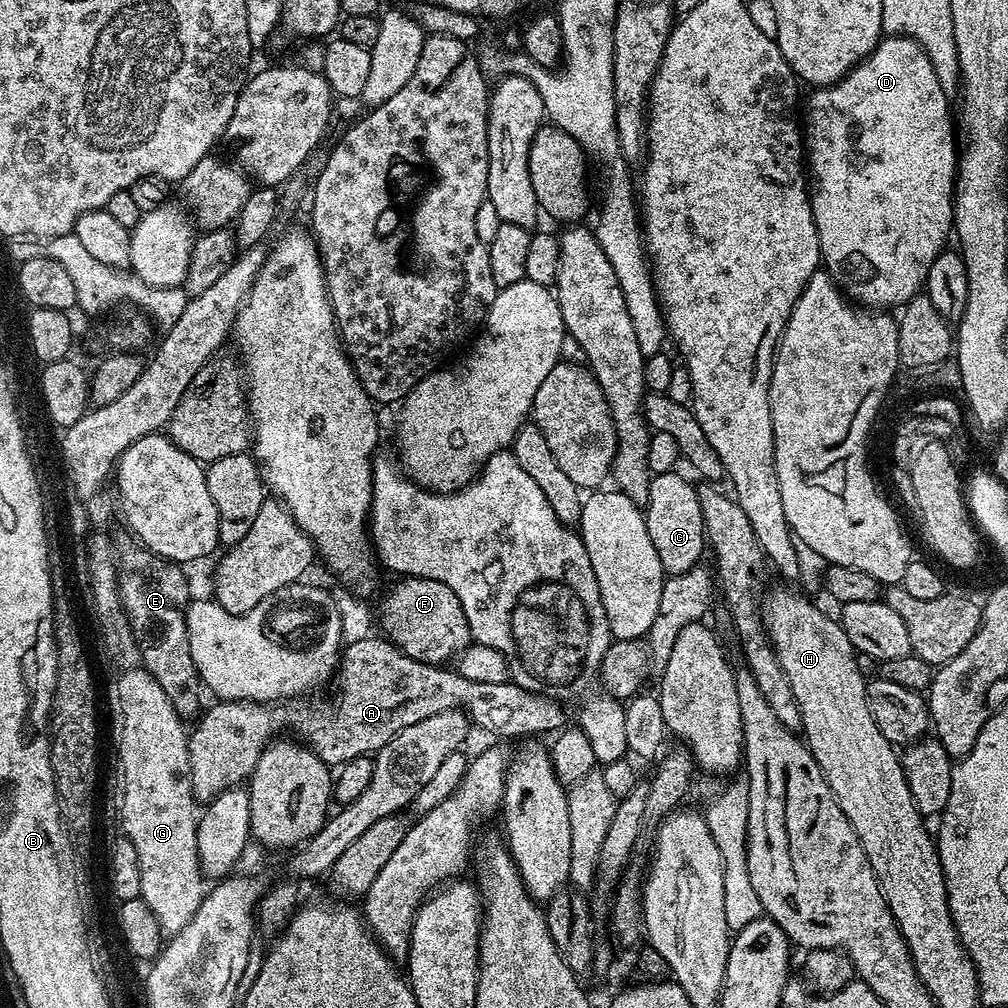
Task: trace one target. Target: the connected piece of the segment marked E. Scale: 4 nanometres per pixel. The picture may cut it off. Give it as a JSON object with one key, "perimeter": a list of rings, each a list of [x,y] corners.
{"perimeter":[[[124,534],[124,537],[118,540],[120,605],[128,615],[128,625],[132,627],[136,645],[140,648],[142,666],[156,679],[158,686],[162,686],[162,690],[166,690],[170,702],[175,706],[181,717],[189,718],[188,716],[192,715],[192,717],[195,717],[201,711],[201,708],[200,696],[196,693],[198,677],[194,666],[194,658],[190,654],[190,642],[188,641],[186,618],[184,617],[190,603],[188,580],[184,577],[184,572],[185,569],[181,565],[173,564],[171,560],[163,560],[161,556],[155,556],[150,549],[145,548],[131,535]]]}

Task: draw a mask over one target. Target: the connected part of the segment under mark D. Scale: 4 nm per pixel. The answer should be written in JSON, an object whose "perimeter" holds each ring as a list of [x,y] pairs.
{"perimeter":[[[885,35],[877,44],[876,48],[863,60],[861,64],[856,65],[848,75],[843,76],[837,84],[825,84],[817,87],[816,92],[808,100],[808,109],[803,109],[802,112],[802,139],[806,149],[806,168],[809,173],[812,172],[816,175],[816,184],[814,180],[814,187],[811,189],[810,195],[812,197],[812,213],[814,214],[814,222],[818,230],[818,238],[820,239],[820,258],[823,267],[832,273],[833,280],[840,285],[841,289],[846,293],[849,300],[855,302],[860,306],[888,306],[884,304],[897,304],[903,306],[917,295],[923,289],[926,278],[930,274],[930,266],[934,266],[934,258],[938,258],[938,254],[945,251],[946,245],[944,244],[954,232],[954,189],[956,186],[956,173],[958,171],[958,136],[954,131],[954,112],[948,109],[948,100],[950,100],[949,93],[944,91],[942,82],[938,82],[938,74],[934,74],[934,66],[930,66],[930,58],[926,54],[926,50],[922,47],[917,40],[912,40],[909,36],[889,36]]]}

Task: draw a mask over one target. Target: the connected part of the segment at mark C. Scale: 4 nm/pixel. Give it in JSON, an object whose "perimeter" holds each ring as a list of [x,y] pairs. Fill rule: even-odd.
{"perimeter":[[[673,470],[666,474],[655,474],[648,487],[648,503],[644,512],[646,530],[650,530],[650,542],[654,542],[654,550],[658,550],[658,559],[662,562],[668,576],[677,576],[686,570],[697,567],[701,563],[700,555],[706,552],[706,533],[702,506],[696,493],[697,485],[691,484],[684,476],[679,476],[679,471]]]}

